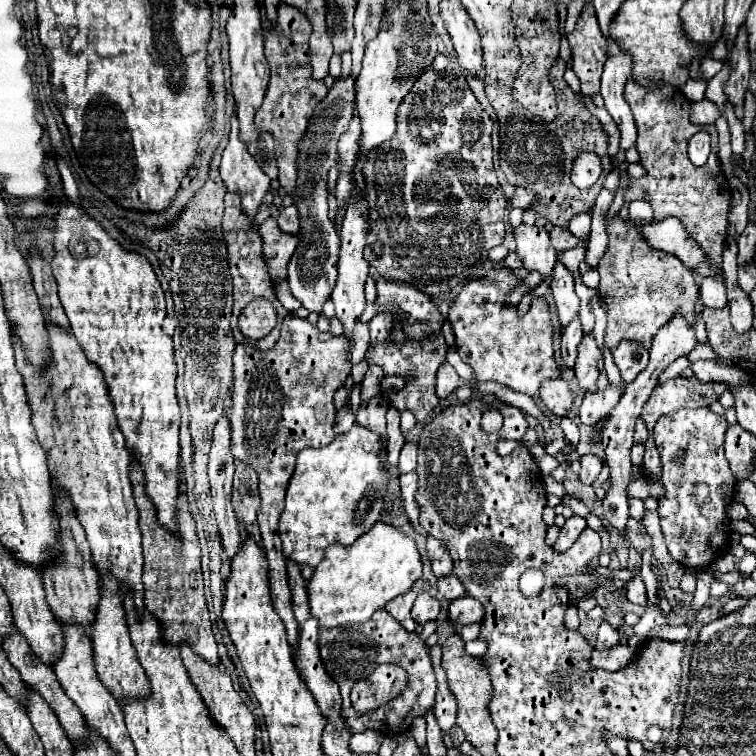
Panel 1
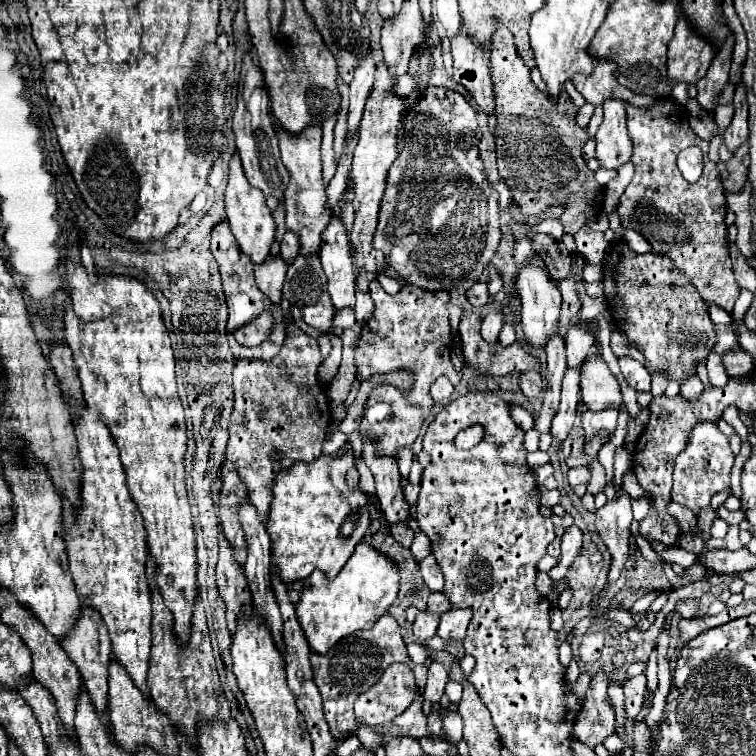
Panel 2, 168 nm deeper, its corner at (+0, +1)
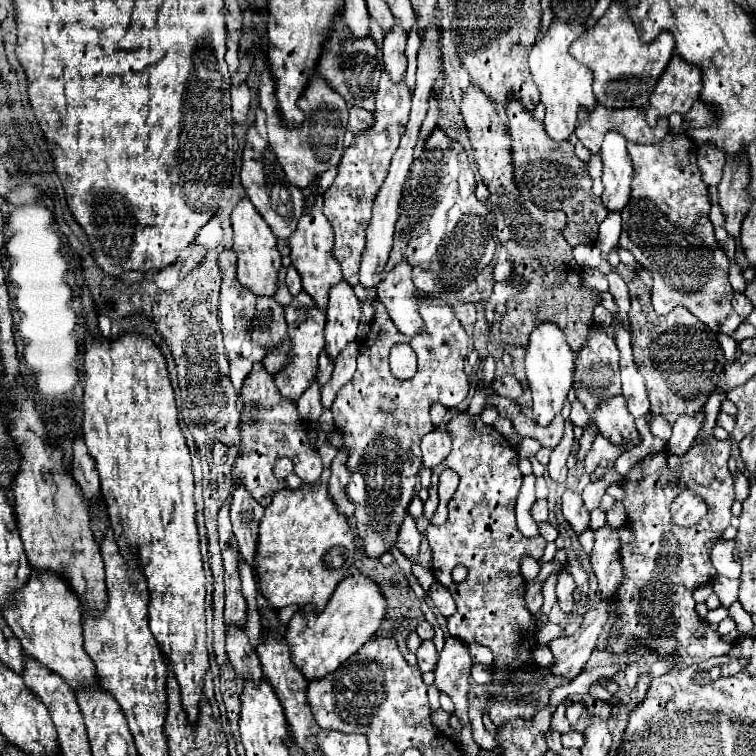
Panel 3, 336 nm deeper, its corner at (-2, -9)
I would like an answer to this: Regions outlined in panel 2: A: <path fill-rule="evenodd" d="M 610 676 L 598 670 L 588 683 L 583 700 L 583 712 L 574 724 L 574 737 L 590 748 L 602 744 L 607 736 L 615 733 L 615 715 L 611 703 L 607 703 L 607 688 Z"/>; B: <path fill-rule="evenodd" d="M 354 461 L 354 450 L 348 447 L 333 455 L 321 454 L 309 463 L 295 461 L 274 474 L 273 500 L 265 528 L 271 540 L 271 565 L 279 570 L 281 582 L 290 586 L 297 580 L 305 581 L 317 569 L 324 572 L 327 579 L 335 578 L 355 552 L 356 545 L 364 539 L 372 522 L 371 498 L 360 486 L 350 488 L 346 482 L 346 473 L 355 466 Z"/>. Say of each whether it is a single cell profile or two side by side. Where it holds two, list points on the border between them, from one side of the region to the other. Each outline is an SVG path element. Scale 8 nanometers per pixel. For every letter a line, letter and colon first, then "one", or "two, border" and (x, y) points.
A: one
B: one

